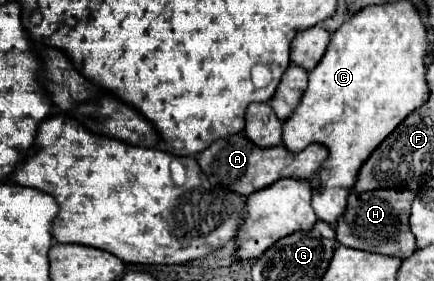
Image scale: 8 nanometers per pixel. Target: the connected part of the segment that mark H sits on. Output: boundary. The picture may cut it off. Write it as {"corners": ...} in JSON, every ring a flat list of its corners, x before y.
{"corners":[[379,189,361,195,351,193,347,209,337,221,337,241,353,249,407,259,417,249,415,237,409,229,409,211,413,199,415,195,407,189]]}

